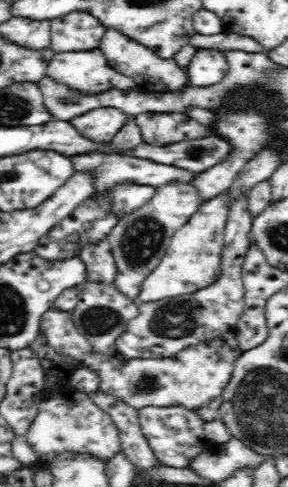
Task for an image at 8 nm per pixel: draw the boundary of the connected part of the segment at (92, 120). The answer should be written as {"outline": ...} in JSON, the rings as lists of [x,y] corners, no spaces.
{"outline":[[[100,107],[100,109],[92,109],[80,117],[73,117],[70,119],[70,123],[86,139],[90,139],[94,143],[108,143],[126,125],[126,119],[128,119],[126,113],[122,113],[120,109]]]}

